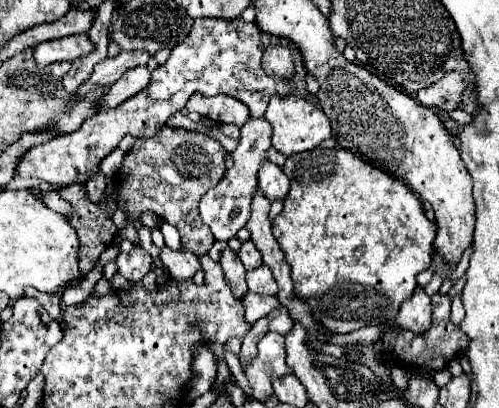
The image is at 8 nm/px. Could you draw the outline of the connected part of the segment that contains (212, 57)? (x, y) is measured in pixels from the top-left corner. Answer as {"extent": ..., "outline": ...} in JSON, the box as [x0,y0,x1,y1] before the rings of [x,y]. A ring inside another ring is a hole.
{"extent":[17,18,317,186],"outline":[[[197,18],[189,36],[171,50],[171,56],[165,64],[151,72],[151,82],[133,98],[125,100],[117,108],[101,108],[93,118],[85,120],[81,130],[73,134],[61,134],[49,140],[43,146],[35,146],[25,154],[21,166],[17,168],[17,176],[35,176],[59,186],[69,186],[75,182],[85,182],[99,172],[101,160],[117,148],[123,136],[133,134],[133,138],[151,138],[155,136],[165,122],[181,112],[187,100],[201,92],[203,96],[227,94],[239,98],[249,106],[253,118],[263,118],[271,96],[301,96],[309,102],[317,104],[317,96],[309,94],[305,88],[305,60],[303,54],[289,38],[271,36],[257,28],[255,22],[247,24],[241,18],[223,20],[223,18]],[[269,44],[285,44],[293,48],[297,74],[293,76],[293,86],[285,86],[285,82],[273,82],[273,78],[265,76],[261,70],[261,54],[269,48]],[[297,80],[297,82],[295,82]]]}

